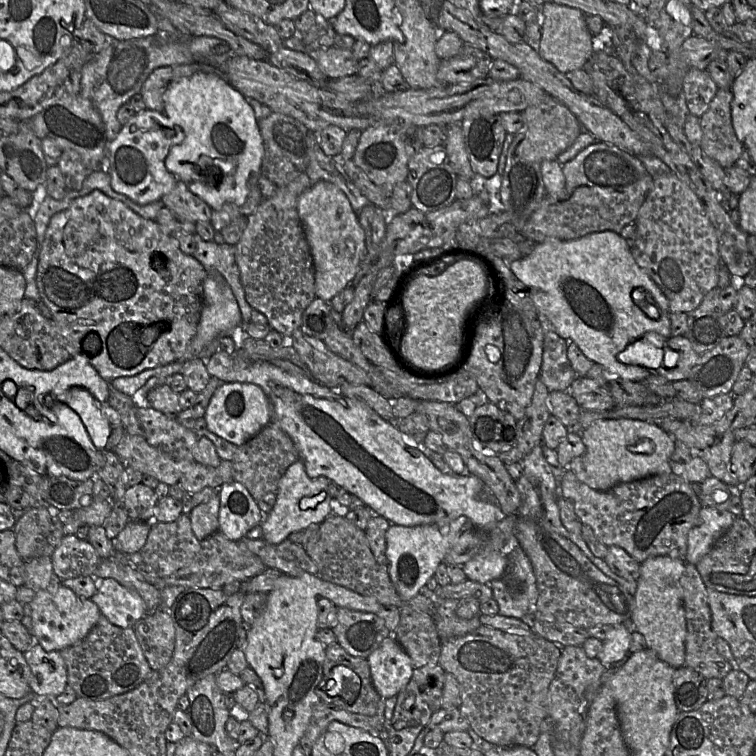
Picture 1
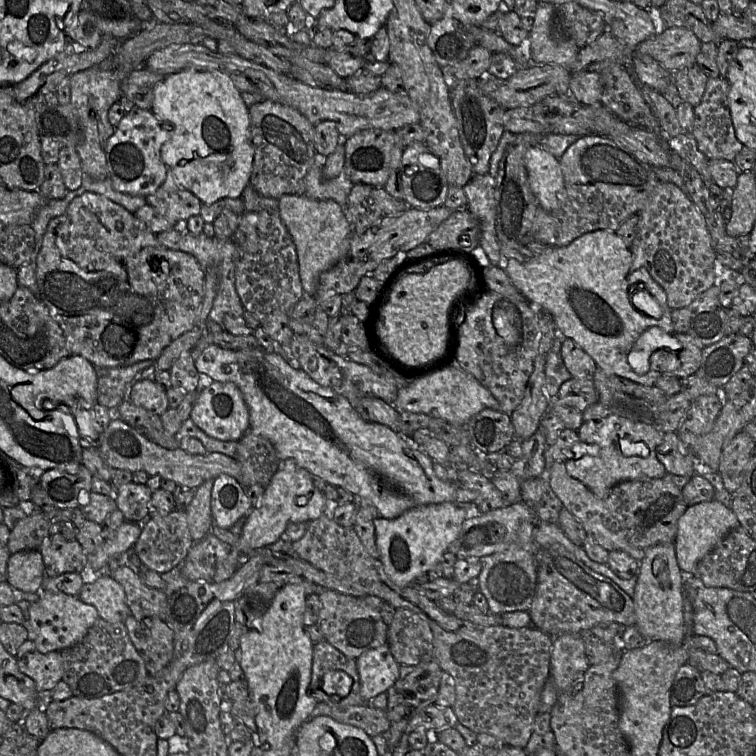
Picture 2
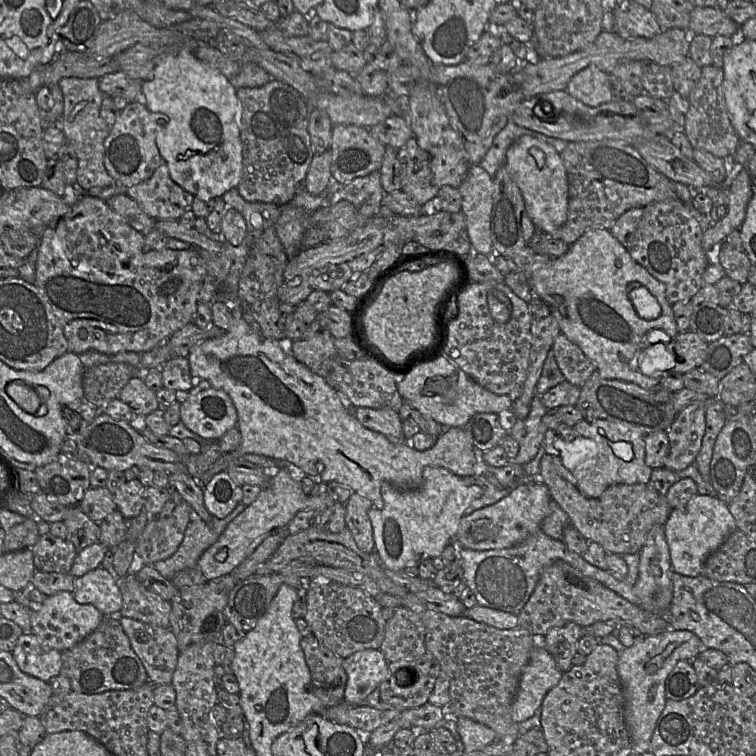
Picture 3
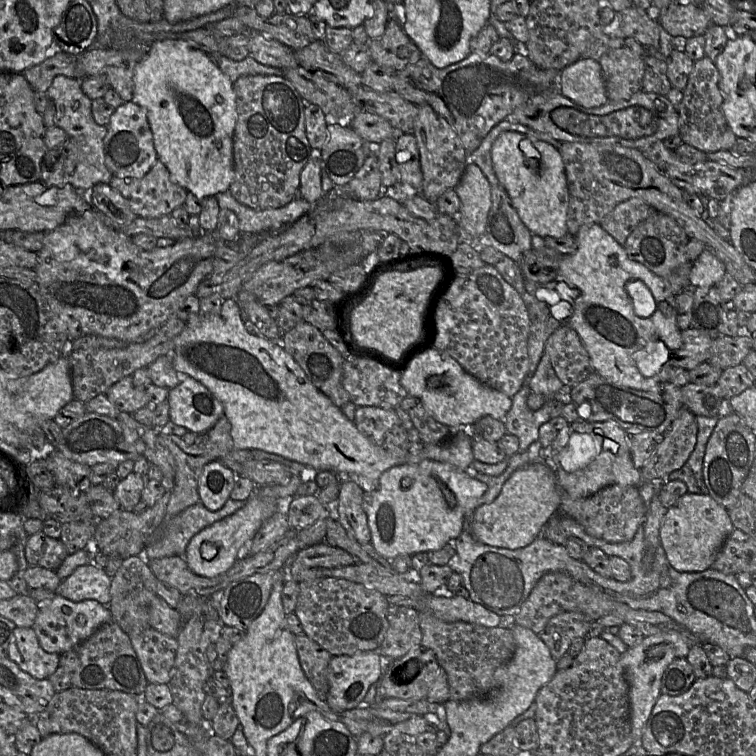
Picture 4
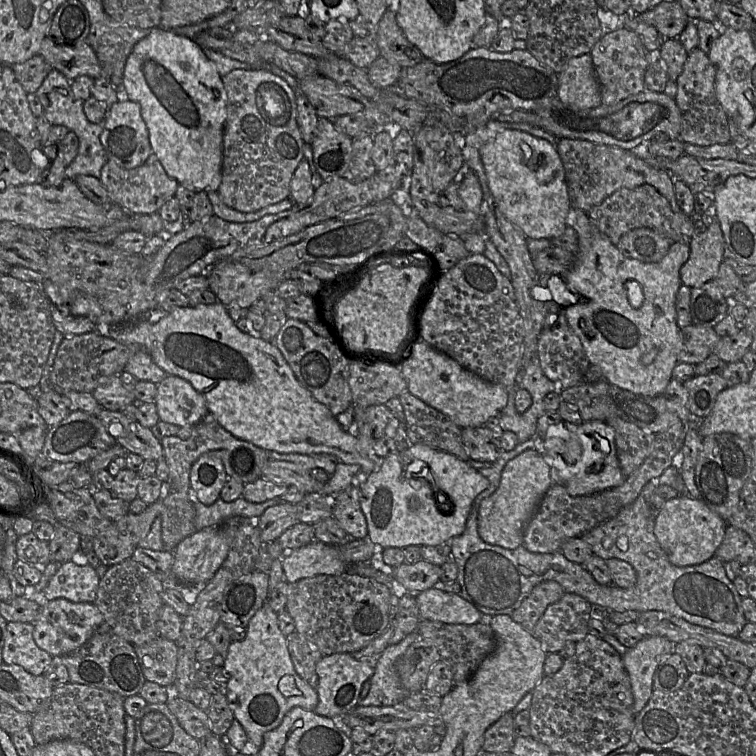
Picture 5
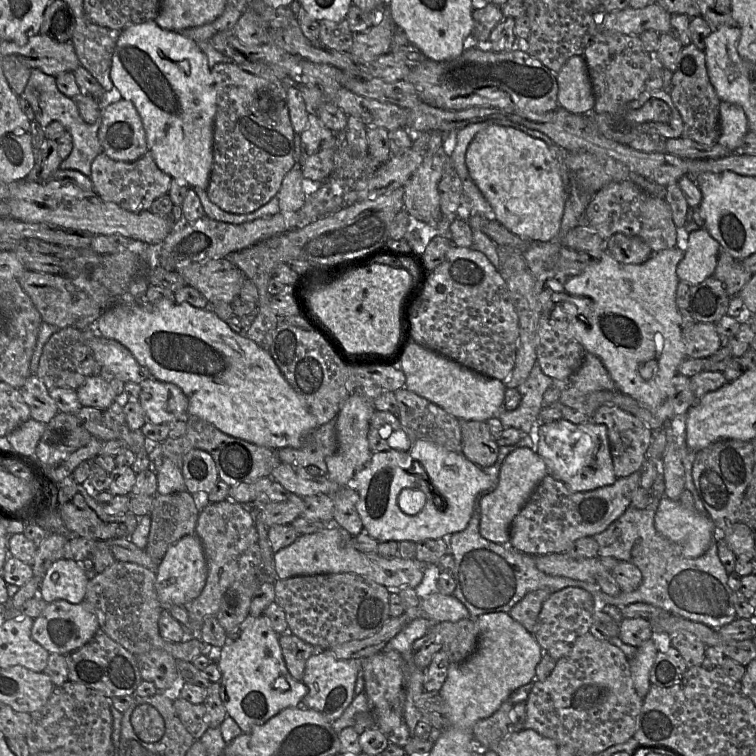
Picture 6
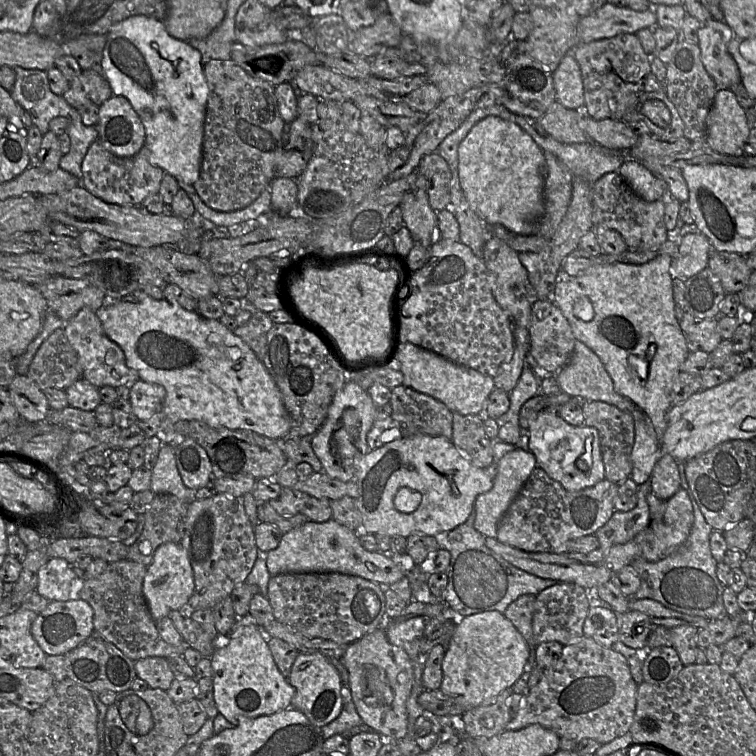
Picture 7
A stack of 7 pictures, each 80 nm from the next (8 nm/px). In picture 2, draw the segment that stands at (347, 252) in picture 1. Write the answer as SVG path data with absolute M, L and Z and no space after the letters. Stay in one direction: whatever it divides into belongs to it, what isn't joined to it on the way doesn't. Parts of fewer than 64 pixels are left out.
M287 194L278 199L279 215L297 251L299 274L305 295L315 295L321 274L342 260L354 234L346 208L334 200L315 200Z

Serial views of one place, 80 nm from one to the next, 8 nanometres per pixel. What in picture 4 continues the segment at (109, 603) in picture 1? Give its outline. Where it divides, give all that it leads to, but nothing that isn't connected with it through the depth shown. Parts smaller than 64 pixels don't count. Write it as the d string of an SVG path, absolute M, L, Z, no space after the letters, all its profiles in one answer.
M86 564L76 568L73 573L54 592L72 602L95 600L102 605L110 603L111 578L103 568Z

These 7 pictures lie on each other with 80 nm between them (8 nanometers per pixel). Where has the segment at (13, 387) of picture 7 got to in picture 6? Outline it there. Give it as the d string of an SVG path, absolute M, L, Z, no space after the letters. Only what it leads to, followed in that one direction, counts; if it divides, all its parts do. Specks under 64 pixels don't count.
M31 375L20 392L29 406L31 419L48 424L59 413L49 389L37 376Z

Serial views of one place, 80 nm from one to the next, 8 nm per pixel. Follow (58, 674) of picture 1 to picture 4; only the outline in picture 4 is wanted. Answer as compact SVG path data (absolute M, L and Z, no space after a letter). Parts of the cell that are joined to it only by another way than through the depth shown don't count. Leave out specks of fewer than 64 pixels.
M33 628L13 631L7 657L36 679L49 678L59 667L60 654L48 653L39 644Z

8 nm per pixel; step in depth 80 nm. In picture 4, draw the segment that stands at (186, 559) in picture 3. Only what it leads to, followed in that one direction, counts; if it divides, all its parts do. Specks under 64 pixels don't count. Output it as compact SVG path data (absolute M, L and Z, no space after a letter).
M228 499L217 511L210 511L198 502L172 519L164 528L161 538L147 544L138 556L143 556L146 561L167 556L183 557L187 545L197 533L233 515L243 508L246 502Z

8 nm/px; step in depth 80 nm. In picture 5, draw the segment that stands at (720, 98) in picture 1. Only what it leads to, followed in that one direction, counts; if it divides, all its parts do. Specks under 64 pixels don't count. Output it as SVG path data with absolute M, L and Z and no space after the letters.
M695 48L688 54L683 71L675 81L677 85L677 93L674 98L681 113L681 131L678 140L681 140L683 143L691 143L699 146L727 144L732 142L732 139L738 135L738 132L734 130L734 122L731 122L717 98L715 90L715 76L715 66L705 52L699 48Z

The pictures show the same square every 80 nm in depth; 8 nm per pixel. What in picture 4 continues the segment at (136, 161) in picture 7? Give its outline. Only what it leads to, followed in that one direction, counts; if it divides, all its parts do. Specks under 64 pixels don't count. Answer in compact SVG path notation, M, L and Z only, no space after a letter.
M159 159L143 177L119 178L113 175L109 185L127 200L134 214L144 218L170 216L174 209L184 206L188 193L172 181L167 167Z

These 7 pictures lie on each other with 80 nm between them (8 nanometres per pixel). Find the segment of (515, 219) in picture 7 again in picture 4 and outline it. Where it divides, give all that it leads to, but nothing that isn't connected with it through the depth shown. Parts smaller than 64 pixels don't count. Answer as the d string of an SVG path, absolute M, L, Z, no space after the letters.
M508 131L494 141L491 159L497 179L532 235L545 238L562 237L568 233L567 178L561 155L554 146L519 132Z

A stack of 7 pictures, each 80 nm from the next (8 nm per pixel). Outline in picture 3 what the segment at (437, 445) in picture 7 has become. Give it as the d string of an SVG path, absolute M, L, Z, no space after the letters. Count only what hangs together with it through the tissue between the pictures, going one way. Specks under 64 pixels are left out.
M427 466L423 470L421 485L413 490L399 490L389 483L381 487L384 506L381 509L372 507L369 512L373 528L375 553L380 564L388 569L402 571L405 567L417 567L425 559L434 559L441 555L444 548L452 542L459 530L460 522L474 498L480 497L482 489L478 486L467 486L462 478L443 467Z

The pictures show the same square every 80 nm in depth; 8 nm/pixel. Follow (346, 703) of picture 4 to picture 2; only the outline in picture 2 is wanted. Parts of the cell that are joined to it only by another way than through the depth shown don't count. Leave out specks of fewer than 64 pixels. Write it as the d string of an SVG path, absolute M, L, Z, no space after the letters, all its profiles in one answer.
M387 643L364 652L356 658L360 679L360 695L365 702L394 685L399 677L400 664Z

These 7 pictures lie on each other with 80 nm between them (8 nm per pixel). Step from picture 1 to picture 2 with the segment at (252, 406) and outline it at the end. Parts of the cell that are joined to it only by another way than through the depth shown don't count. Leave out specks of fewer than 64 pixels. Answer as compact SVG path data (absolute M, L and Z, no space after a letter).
M200 374L198 396L189 419L208 436L222 441L239 441L249 430L249 410L239 388L231 382L216 382Z

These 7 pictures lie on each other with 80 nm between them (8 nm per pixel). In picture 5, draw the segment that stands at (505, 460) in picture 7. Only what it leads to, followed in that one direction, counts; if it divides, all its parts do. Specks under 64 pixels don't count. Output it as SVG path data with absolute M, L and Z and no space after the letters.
M536 449L525 450L509 460L502 471L498 489L479 504L478 534L481 539L506 549L521 546L524 530L552 484L551 465Z

